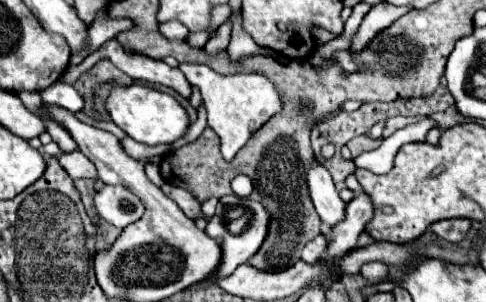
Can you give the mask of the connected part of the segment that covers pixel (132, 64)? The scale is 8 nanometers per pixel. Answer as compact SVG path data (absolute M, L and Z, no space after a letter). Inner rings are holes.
M116 39L104 43L100 49L86 57L80 65L76 67L69 66L60 78L60 81L73 85L82 73L90 70L103 59L112 61L120 71L124 71L132 79L142 79L142 81L148 81L148 83L156 81L156 83L168 85L170 89L174 89L178 95L186 97L186 99L190 99L190 95L192 95L192 85L188 83L188 79L182 75L180 69L172 69L164 61L144 59L144 55L128 55L116 43Z

